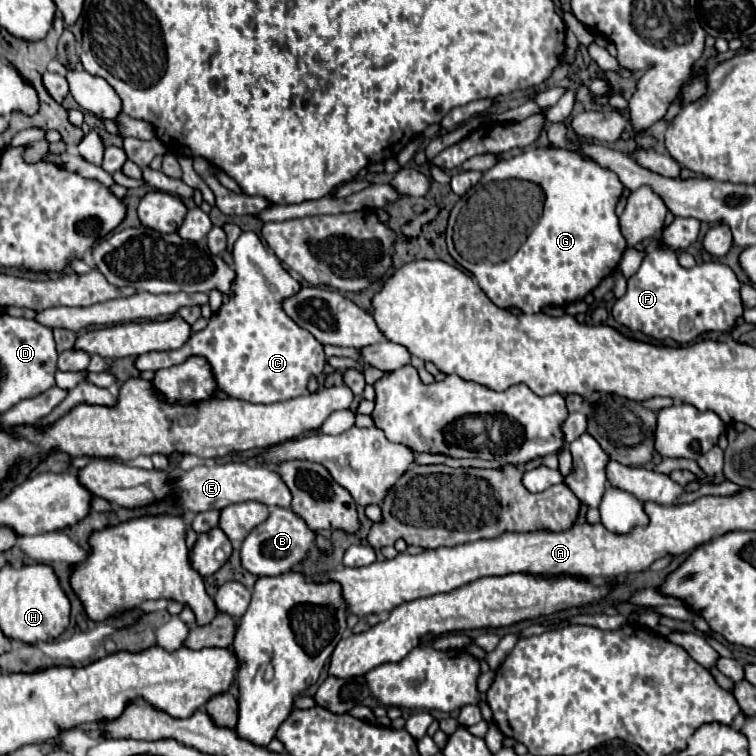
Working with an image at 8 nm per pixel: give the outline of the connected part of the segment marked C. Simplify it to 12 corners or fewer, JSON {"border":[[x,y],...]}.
{"border":[[255,233],[233,245],[235,297],[181,349],[139,371],[205,357],[249,403],[305,395],[323,345],[279,299],[299,291]]}

